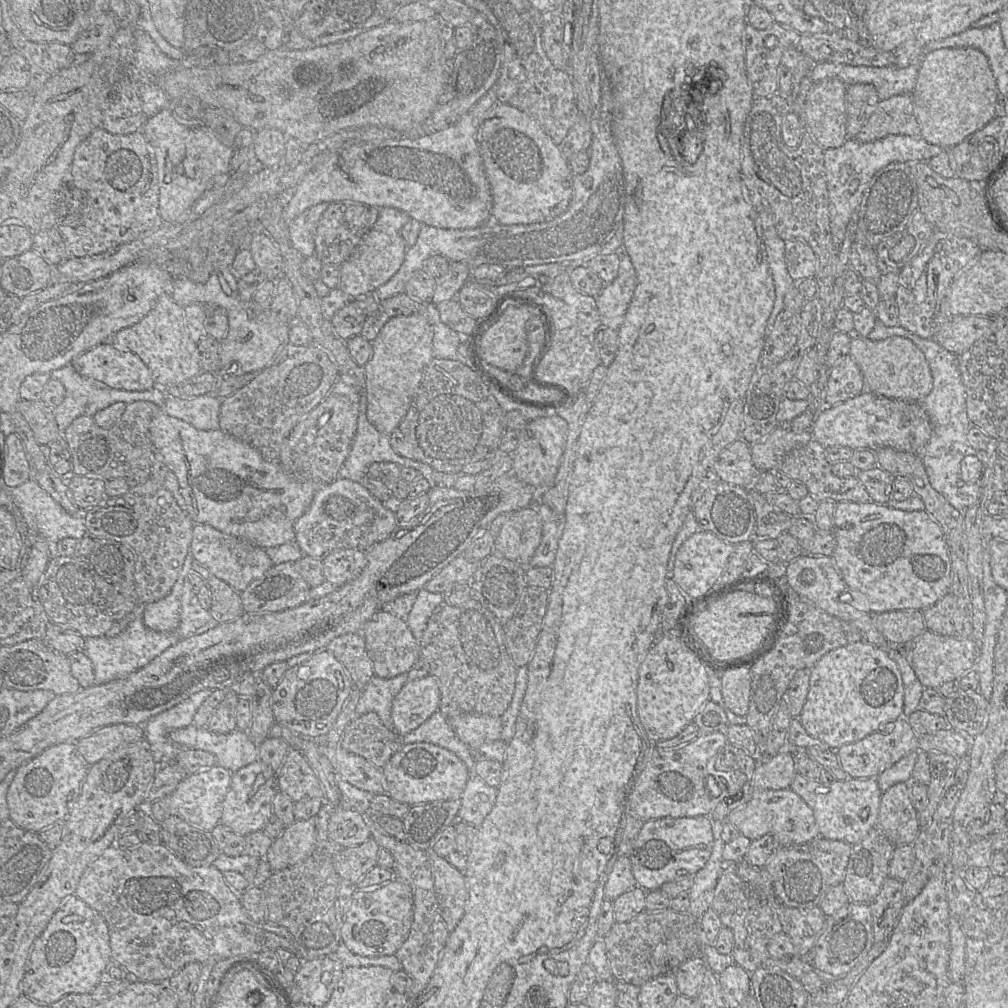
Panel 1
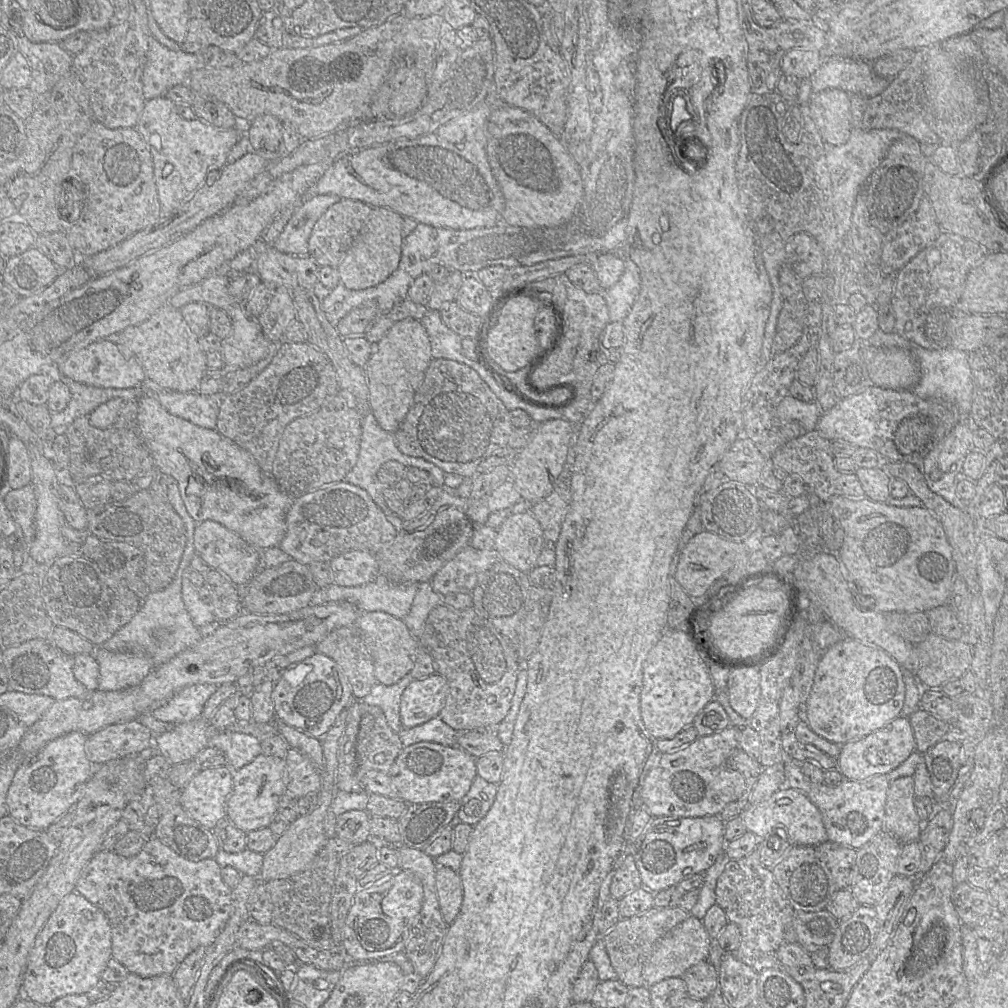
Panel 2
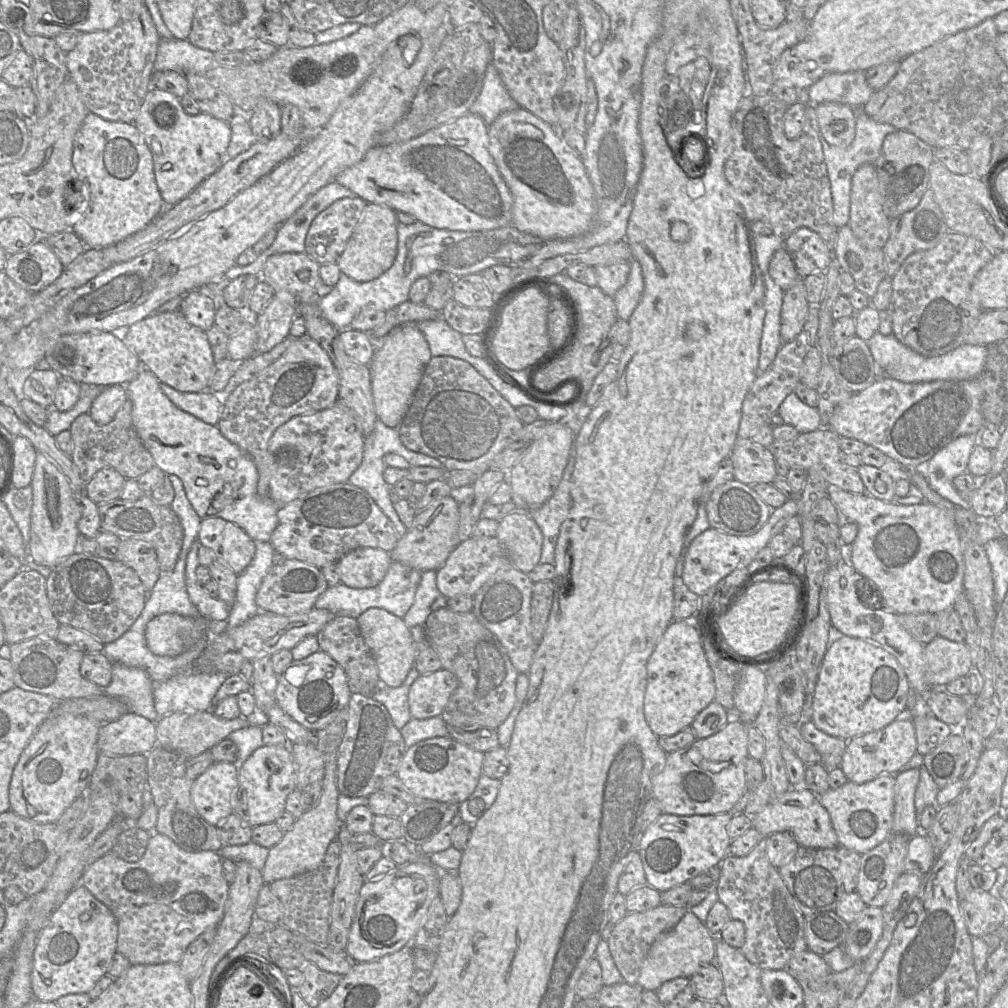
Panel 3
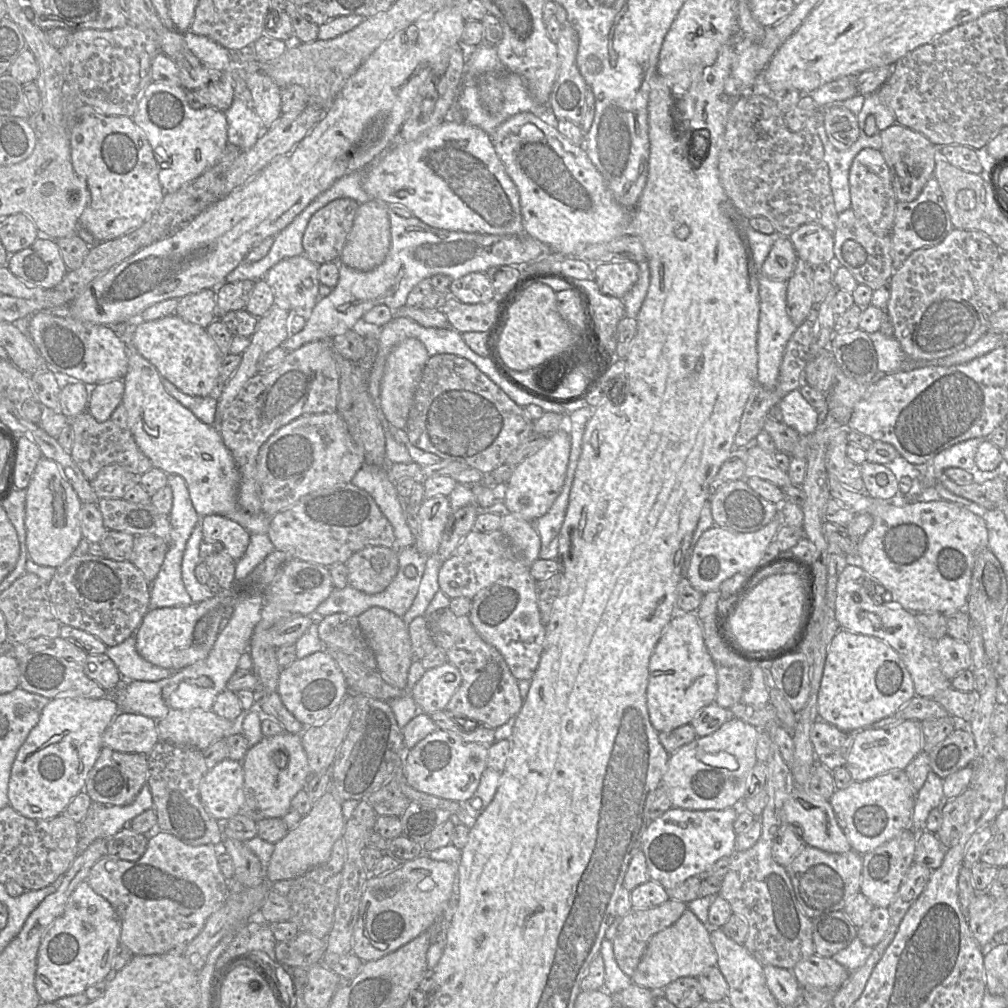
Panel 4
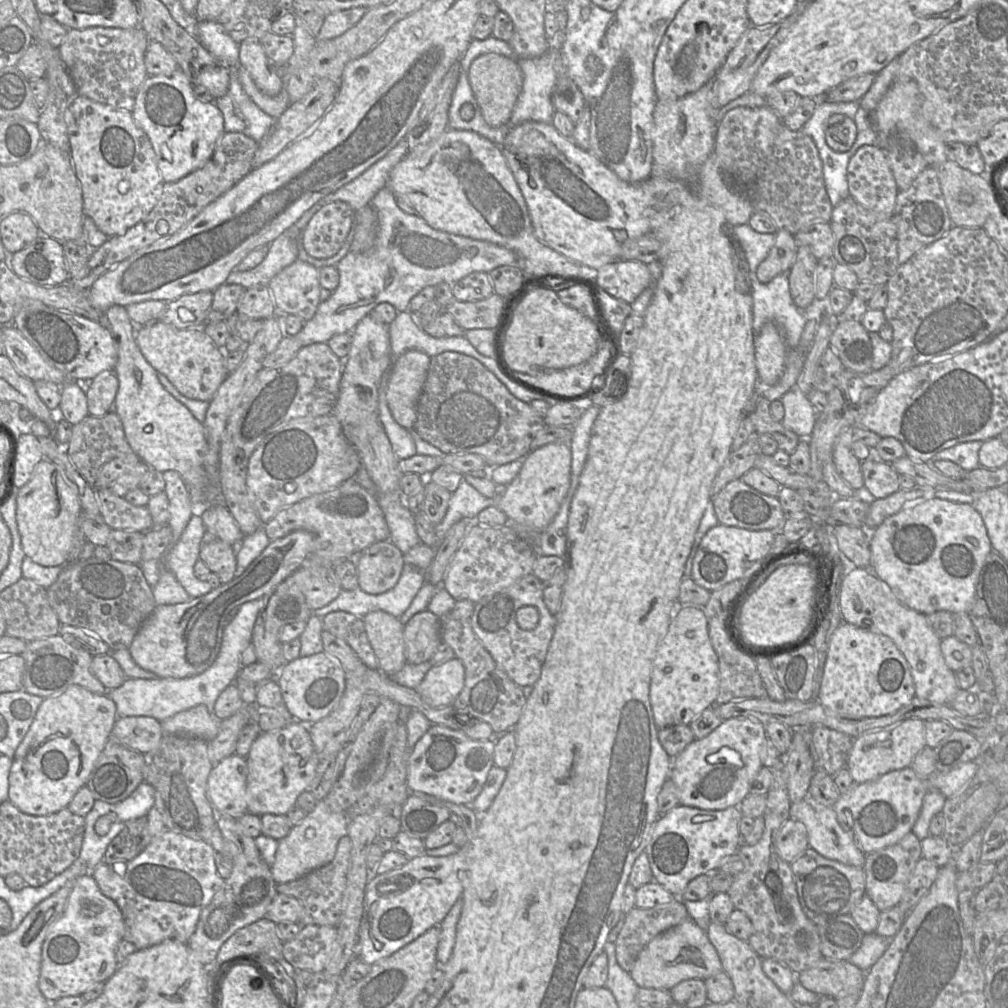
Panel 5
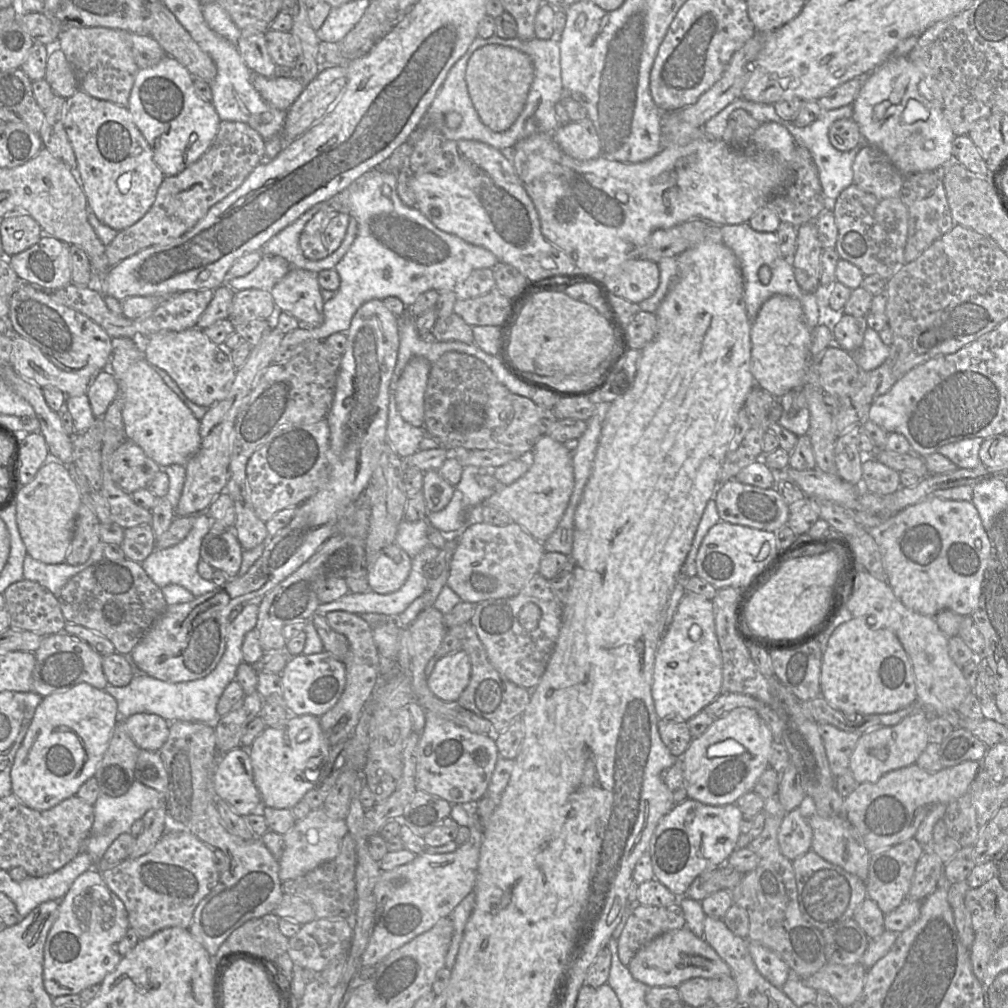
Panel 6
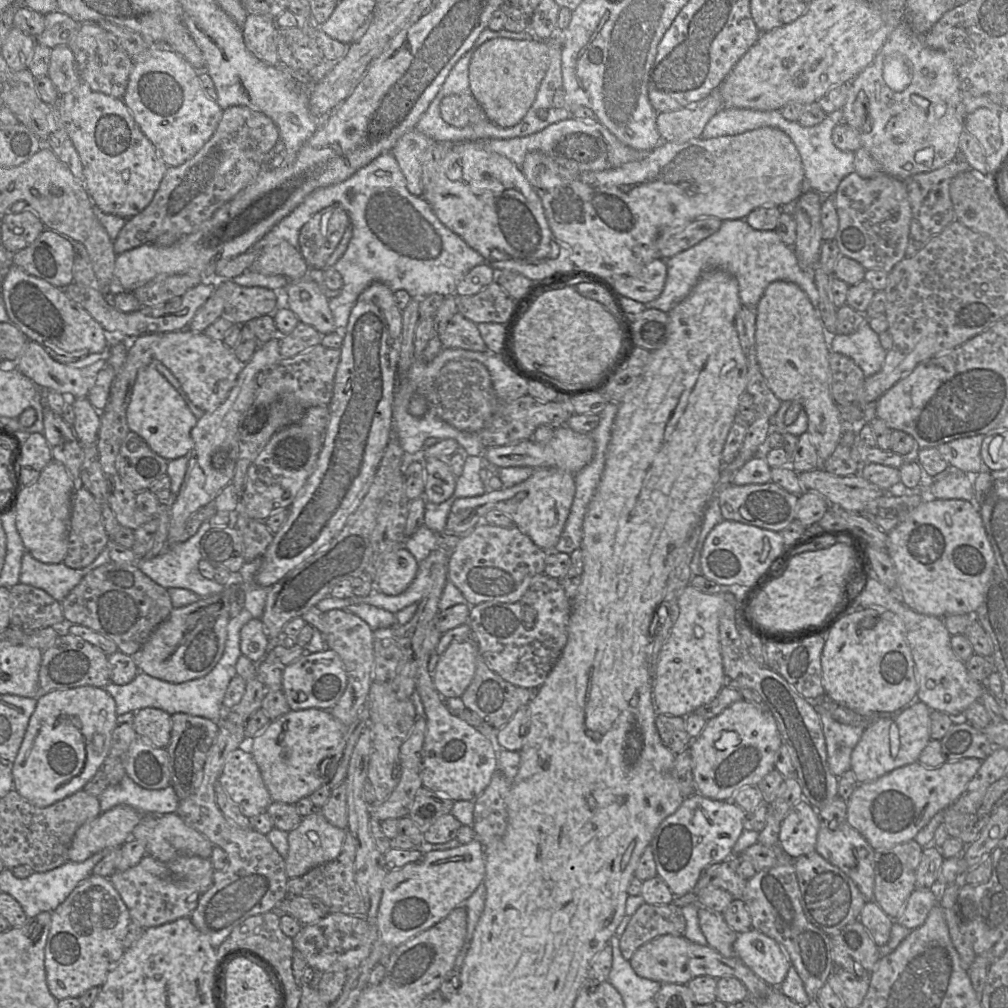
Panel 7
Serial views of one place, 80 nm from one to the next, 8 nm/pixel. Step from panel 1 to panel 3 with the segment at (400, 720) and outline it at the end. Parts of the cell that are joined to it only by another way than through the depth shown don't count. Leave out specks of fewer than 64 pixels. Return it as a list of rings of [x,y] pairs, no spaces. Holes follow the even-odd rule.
[[[443,668],[420,675],[409,689],[411,717],[427,719],[440,716],[458,684],[457,677]]]

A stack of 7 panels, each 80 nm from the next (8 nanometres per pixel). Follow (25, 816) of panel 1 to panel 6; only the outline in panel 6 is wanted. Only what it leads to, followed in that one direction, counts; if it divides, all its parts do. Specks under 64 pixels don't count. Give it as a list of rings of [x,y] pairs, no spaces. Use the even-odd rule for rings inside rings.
[[[82,682],[42,698],[18,748],[11,768],[12,793],[27,807],[43,811],[75,795],[80,786],[94,776],[118,721],[116,700],[105,690]]]

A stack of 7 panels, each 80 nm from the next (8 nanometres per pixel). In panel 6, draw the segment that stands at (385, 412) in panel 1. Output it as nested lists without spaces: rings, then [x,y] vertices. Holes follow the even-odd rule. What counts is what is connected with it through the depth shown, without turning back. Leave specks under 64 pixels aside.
[[[412,358],[405,366],[395,391],[399,414],[416,427],[423,427],[424,424],[424,394],[429,371],[430,362],[427,359]]]

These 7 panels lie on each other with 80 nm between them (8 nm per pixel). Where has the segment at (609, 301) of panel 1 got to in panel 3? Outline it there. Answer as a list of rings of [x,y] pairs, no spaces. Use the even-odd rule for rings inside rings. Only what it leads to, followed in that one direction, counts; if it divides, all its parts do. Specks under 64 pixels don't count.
[[[633,258],[629,264],[630,273],[627,282],[613,297],[617,317],[625,321],[633,314],[644,291],[644,279],[639,262]]]

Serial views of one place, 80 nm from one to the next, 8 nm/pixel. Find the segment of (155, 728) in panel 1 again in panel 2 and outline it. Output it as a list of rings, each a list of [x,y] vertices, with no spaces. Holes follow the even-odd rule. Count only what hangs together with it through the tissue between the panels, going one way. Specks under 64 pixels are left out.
[[[211,683],[194,684],[175,694],[168,702],[153,710],[152,715],[158,720],[173,724],[202,718],[206,701],[219,685]]]

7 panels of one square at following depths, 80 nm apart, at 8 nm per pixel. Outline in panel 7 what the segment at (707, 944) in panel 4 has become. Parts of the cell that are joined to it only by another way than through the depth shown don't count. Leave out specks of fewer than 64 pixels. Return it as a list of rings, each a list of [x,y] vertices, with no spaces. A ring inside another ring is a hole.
[[[670,934],[654,938],[639,947],[629,960],[634,972],[646,979],[657,981],[661,984],[676,983],[687,984],[698,976],[711,976],[716,979],[722,977],[735,977],[747,988],[747,999],[765,999],[773,989],[757,976],[738,958],[727,958],[709,945],[700,945],[682,936]]]

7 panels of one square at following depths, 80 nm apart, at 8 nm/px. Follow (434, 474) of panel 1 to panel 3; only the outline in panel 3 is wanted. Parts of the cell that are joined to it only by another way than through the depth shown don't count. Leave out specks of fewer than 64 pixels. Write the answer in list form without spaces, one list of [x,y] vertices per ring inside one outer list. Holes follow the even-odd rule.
[[[379,419],[376,420],[373,431],[369,435],[364,437],[364,451],[362,462],[360,466],[349,477],[348,483],[365,490],[371,496],[377,506],[392,522],[399,539],[406,534],[407,528],[402,523],[396,510],[393,507],[391,501],[391,493],[393,491],[393,487],[387,484],[383,478],[383,472],[386,468],[386,464],[384,463],[384,456],[389,453],[394,453],[402,456],[412,467],[427,466],[441,468],[443,466],[439,460],[433,457],[407,449],[400,440],[397,428],[390,428]]]

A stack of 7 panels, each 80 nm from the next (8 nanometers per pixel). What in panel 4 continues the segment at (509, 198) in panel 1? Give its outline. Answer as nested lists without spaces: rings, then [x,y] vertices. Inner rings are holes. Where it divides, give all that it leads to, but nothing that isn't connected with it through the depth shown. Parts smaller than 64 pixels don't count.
[[[523,112],[505,120],[489,136],[517,188],[525,234],[563,255],[630,234],[633,212],[616,202],[584,147],[571,143],[555,126]]]

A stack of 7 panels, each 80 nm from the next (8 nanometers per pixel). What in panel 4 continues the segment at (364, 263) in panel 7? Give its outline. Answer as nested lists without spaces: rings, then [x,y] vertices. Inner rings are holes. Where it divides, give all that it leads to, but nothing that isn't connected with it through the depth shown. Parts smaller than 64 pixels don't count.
[[[389,208],[391,243],[384,262],[375,269],[362,272],[339,264],[339,280],[331,293],[319,298],[316,305],[306,316],[304,328],[289,337],[281,345],[288,353],[297,350],[309,342],[331,341],[337,335],[360,328],[363,315],[378,305],[386,305],[392,311],[406,305],[407,297],[415,285],[423,279],[430,279],[436,274],[448,276],[451,280],[459,279],[472,272],[486,273],[490,268],[509,265],[519,269],[520,265],[535,262],[550,253],[555,253],[548,246],[527,234],[491,235],[448,231],[431,227],[417,217],[403,218]]]

